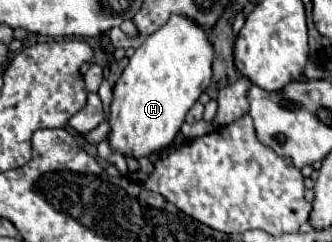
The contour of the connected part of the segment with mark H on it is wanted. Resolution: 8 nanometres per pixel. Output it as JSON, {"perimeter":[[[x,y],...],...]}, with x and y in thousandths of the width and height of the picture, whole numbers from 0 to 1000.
{"perimeter":[[[512,66],[512,83],[476,132],[440,149],[428,190],[410,198],[404,231],[386,248],[386,273],[373,281],[367,314],[343,355],[343,413],[331,430],[325,471],[331,545],[319,562],[331,587],[331,620],[398,653],[446,653],[470,628],[500,620],[542,545],[560,463],[633,347],[639,231],[645,207],[639,182],[627,174],[620,132],[596,99],[578,99],[578,83],[560,83],[548,66]]]}

